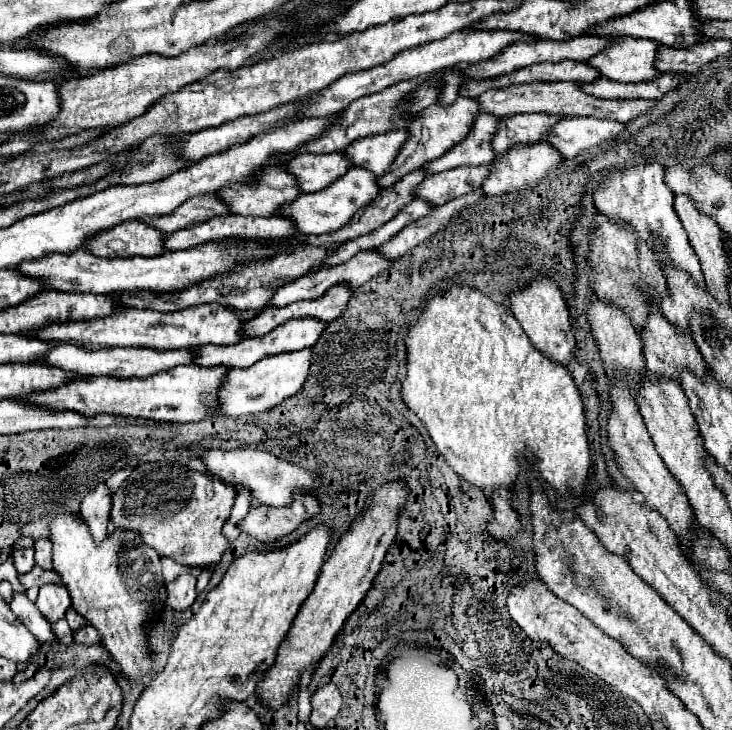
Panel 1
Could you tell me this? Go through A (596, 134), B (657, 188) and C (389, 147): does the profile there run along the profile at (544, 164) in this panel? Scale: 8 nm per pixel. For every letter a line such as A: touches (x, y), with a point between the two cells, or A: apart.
A: touches (554, 149)
B: apart
C: apart

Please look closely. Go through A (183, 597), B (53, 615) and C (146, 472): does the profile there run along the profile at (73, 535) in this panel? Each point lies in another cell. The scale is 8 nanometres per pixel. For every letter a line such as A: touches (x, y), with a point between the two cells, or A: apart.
A: touches (165, 595)
B: touches (68, 593)
C: touches (138, 537)

